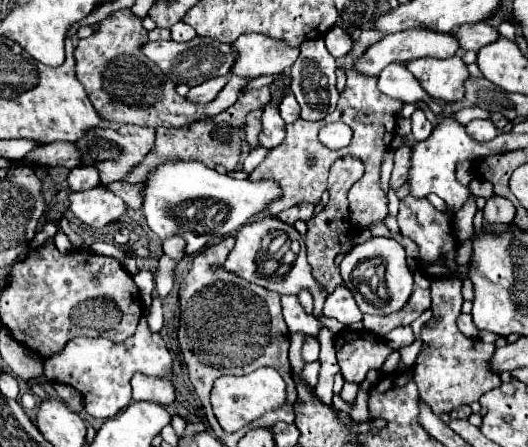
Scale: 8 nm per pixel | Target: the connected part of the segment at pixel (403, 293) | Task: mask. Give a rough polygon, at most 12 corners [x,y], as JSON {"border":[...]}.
{"border":[[373,237],[341,261],[359,309],[405,307],[413,275],[401,243]]}

